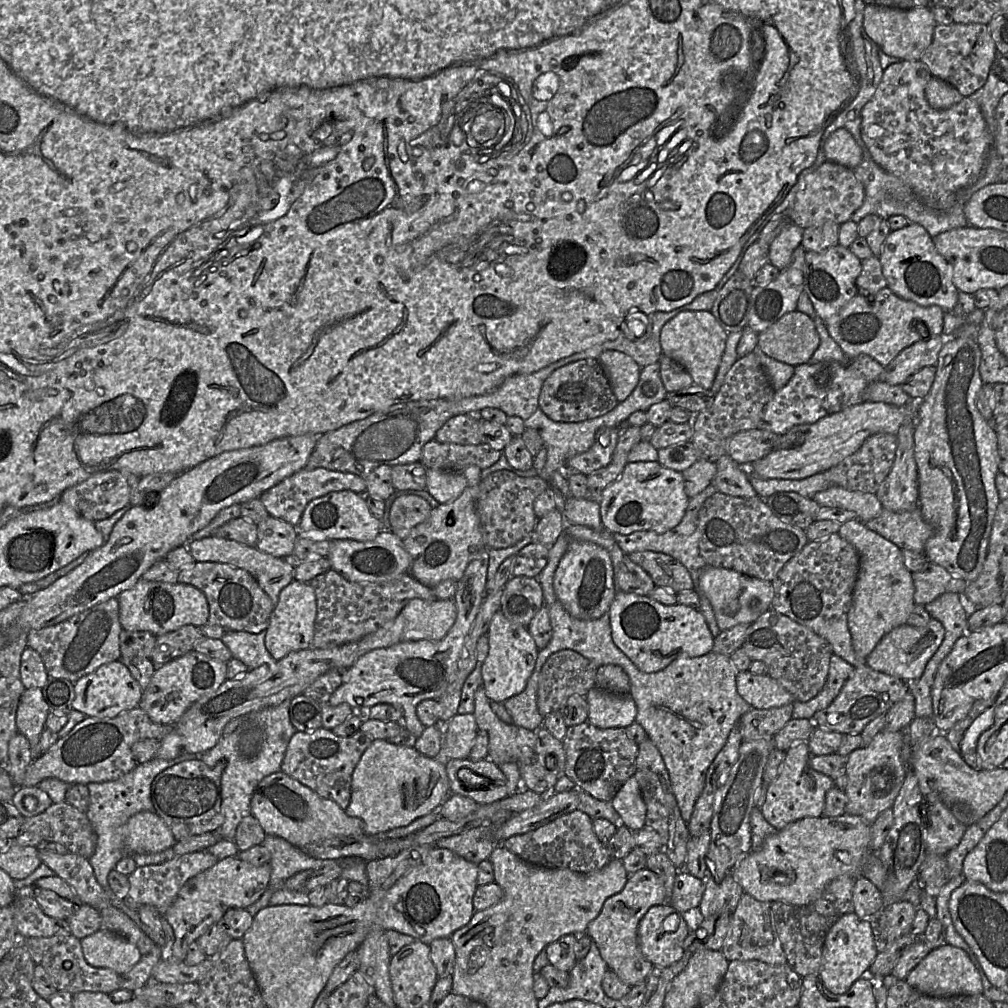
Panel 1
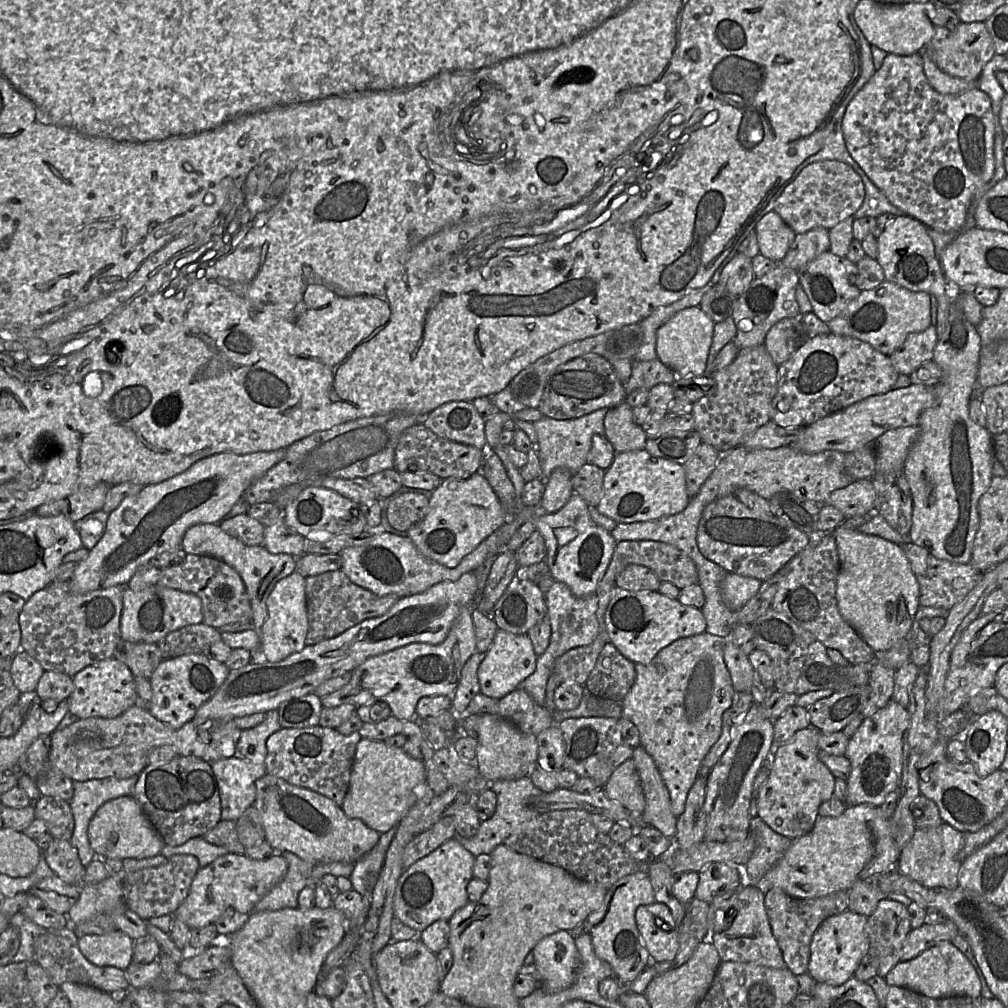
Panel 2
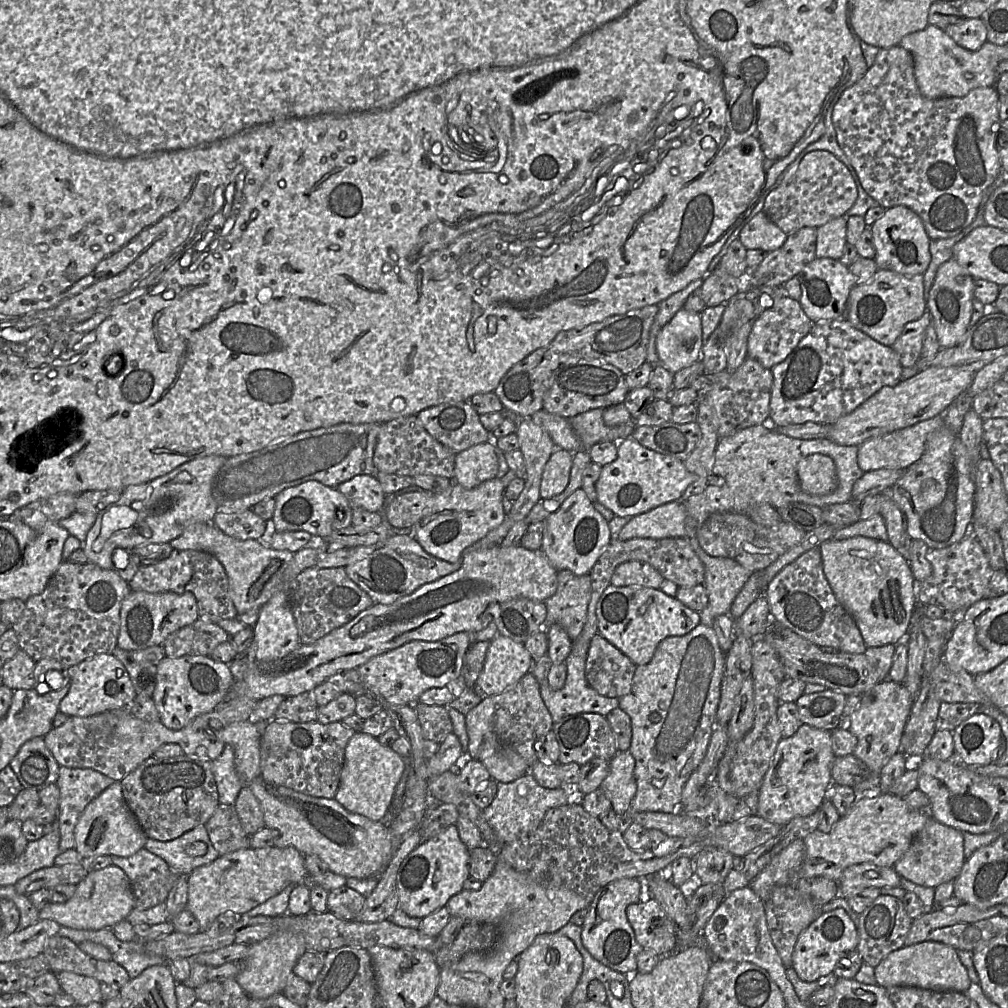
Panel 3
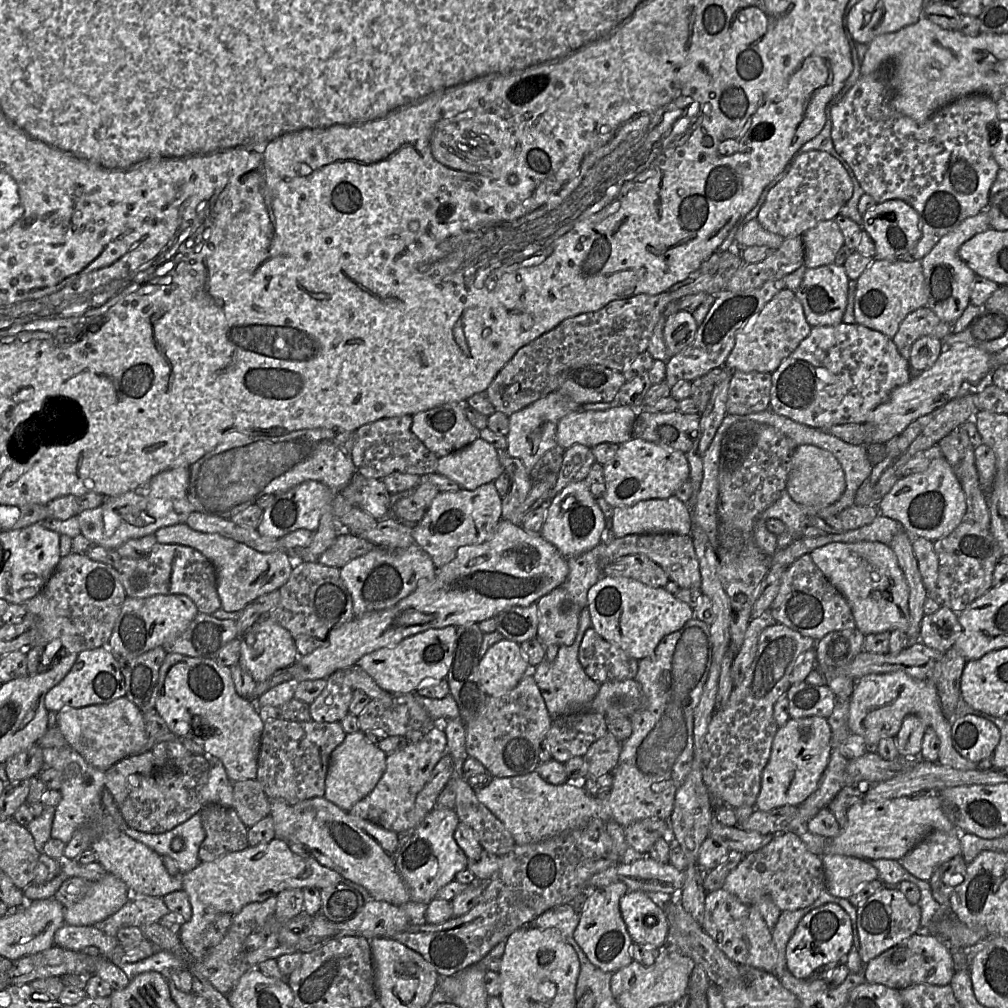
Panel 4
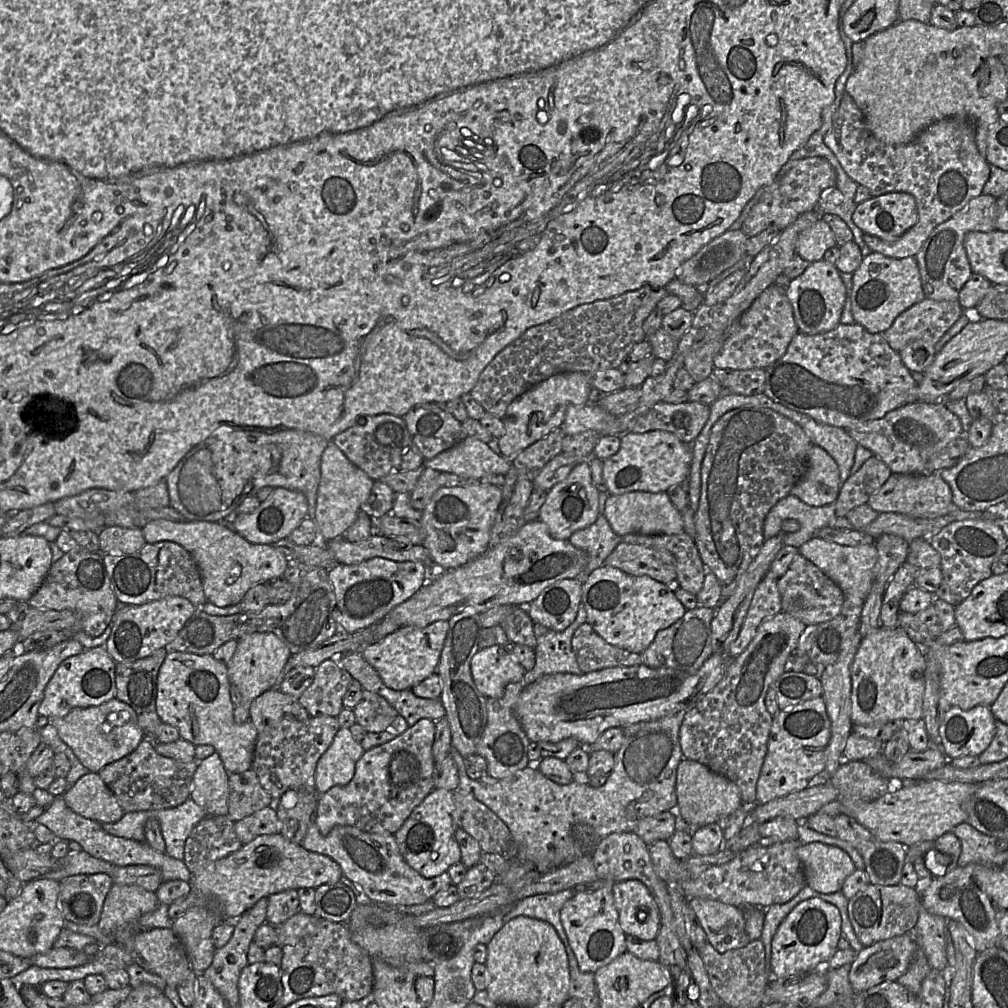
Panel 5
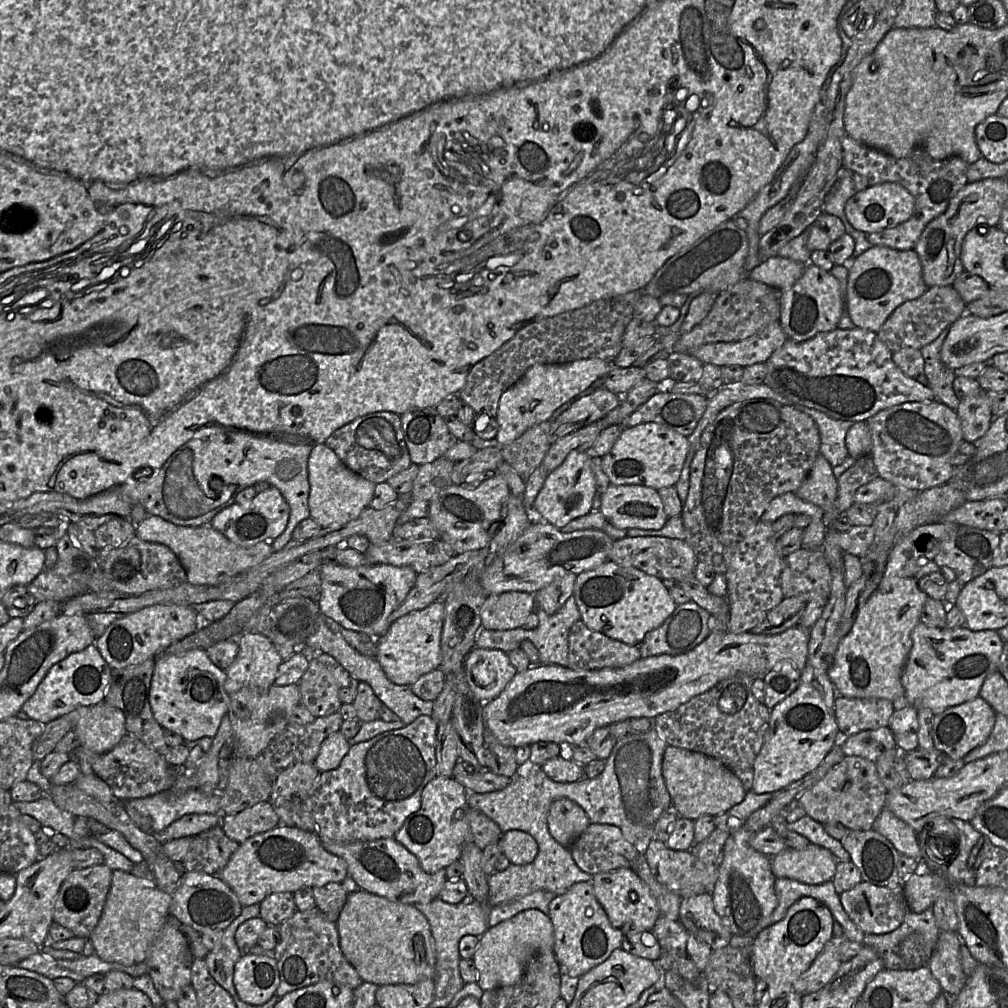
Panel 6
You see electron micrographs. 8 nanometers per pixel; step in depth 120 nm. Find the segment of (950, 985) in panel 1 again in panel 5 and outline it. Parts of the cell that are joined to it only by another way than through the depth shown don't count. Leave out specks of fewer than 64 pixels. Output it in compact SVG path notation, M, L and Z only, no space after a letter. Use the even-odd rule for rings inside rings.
M909 935L863 947L851 963L849 982L859 994L883 982L897 981L911 963L918 945Z

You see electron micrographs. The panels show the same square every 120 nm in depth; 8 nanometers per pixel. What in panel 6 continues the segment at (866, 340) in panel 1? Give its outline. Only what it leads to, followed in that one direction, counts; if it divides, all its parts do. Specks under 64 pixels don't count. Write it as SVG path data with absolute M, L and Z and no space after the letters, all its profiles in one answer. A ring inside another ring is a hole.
M871 246L848 263L848 309L856 327L877 333L892 312L906 301L921 296L927 286L922 277L922 265L914 249L896 250L886 246Z

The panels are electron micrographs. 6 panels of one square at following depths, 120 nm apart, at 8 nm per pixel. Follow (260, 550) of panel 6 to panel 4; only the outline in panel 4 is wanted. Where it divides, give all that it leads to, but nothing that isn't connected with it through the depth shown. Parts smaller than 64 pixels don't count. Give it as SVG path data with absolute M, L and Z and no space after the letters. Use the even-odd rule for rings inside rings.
M186 524L162 527L154 536L159 543L190 546L213 563L217 572L217 592L221 608L227 612L242 611L259 596L279 590L288 581L295 565L292 555L285 550L262 553L231 538L201 532Z

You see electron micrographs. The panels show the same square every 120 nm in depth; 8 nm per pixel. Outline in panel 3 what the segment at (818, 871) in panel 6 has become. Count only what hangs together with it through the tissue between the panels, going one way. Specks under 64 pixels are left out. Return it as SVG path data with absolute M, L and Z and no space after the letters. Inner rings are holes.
M873 863L854 864L844 869L837 881L838 897L847 900L867 888L900 887L901 877L894 868Z

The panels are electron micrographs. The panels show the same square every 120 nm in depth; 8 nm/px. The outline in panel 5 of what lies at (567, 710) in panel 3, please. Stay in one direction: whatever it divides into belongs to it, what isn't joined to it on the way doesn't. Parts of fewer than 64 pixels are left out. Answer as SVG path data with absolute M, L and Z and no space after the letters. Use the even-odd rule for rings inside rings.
M579 605L577 616L573 623L564 631L548 630L544 635L536 637L535 666L525 672L524 686L529 686L545 675L556 673L582 674L571 640L575 630L586 622L586 609Z

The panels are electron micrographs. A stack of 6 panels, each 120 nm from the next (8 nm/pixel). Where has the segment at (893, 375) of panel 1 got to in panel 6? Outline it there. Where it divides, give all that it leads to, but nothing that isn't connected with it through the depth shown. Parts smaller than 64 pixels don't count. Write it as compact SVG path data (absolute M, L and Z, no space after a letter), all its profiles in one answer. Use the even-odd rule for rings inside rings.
M952 285L928 287L918 298L898 306L880 327L877 335L893 353L904 348L921 349L965 314L965 306L966 304Z

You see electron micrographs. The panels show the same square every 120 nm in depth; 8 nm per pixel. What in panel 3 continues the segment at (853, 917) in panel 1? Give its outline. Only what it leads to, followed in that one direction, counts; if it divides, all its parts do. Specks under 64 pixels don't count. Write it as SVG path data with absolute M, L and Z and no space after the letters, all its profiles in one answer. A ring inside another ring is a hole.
M842 908L820 914L799 935L792 955L792 967L805 982L822 982L832 976L839 960L857 949L858 930L850 916Z

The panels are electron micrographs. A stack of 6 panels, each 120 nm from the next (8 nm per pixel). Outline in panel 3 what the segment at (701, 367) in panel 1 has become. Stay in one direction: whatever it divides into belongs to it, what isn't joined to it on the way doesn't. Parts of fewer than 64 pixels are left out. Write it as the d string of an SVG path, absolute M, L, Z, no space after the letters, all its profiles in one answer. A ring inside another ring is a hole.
M679 310L657 335L659 363L674 374L700 361L702 334L700 313Z

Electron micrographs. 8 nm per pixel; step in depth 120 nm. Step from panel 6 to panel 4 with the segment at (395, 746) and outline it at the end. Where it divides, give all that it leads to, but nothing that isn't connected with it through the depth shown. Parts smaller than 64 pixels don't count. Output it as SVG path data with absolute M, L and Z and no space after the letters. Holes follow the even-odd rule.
M435 726L417 743L409 743L387 754L386 769L376 787L349 811L351 815L368 820L386 830L401 833L408 828L409 813L417 795L431 777L438 761L447 753L447 737L442 726Z

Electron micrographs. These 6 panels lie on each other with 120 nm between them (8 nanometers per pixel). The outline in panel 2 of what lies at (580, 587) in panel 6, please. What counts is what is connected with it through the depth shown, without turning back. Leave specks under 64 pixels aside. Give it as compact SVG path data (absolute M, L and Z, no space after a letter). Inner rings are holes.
M617 586L612 589L604 622L609 642L618 652L635 664L645 665L675 640L706 631L706 621L701 609L686 606L658 591L628 591Z

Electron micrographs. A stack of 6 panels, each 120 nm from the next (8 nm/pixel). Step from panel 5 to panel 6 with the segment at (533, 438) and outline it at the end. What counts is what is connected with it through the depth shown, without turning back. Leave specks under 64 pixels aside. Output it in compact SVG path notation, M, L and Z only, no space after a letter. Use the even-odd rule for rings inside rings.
M600 358L580 359L564 364L535 364L500 397L495 419L499 425L495 437L498 446L505 446L519 438L530 427L551 418L555 410L571 402L592 383L608 373L613 362Z

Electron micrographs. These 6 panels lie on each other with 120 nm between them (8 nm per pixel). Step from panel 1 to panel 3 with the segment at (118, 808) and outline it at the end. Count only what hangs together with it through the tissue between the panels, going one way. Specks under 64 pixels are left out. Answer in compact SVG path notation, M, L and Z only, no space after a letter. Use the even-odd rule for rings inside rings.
M60 766L56 782L60 790L57 811L60 852L74 849L74 830L86 806L115 782L93 769Z

